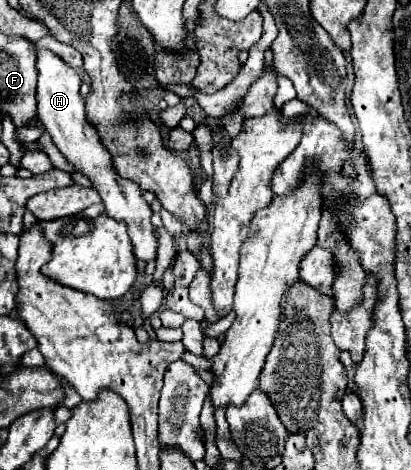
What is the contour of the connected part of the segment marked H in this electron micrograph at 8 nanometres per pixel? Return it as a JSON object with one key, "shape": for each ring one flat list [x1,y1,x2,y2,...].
{"shape":[[36,48,36,70,38,70,38,120,40,124,46,126,48,134,52,136,52,142,66,156,66,160,94,182,94,188,98,190,106,206,106,214,118,222,126,222,136,258,144,262,154,260,156,250,158,250,158,240,154,236,154,226,150,222,152,210,148,202,142,198,142,192,136,186,136,182,124,180,118,174,114,174,112,156,108,156,108,150,104,150,94,126,90,126,86,120,84,98,80,96,80,74,74,68,70,68,60,56,56,56,54,52,46,48]]}

